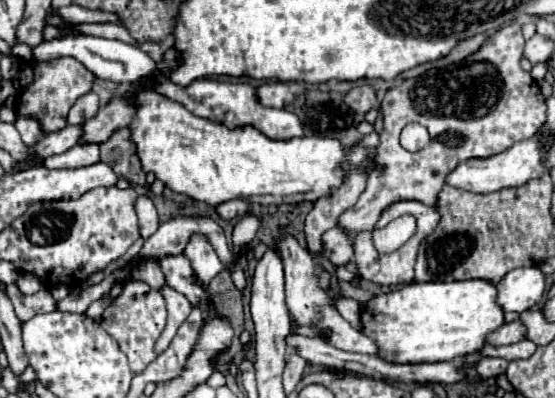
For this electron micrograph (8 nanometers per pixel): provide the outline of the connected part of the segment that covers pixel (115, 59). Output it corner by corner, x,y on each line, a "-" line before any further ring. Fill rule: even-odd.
66,35
66,37
42,41
40,45
36,45
32,49
32,57
36,61
50,61
56,57
74,57
100,79
116,81
122,87
130,87
130,83
138,83
138,79
142,79
142,75
152,75
154,67
156,67
154,59
148,53
144,53
142,49
138,49
136,45
128,45
128,43
114,41
114,39
92,37
92,35

